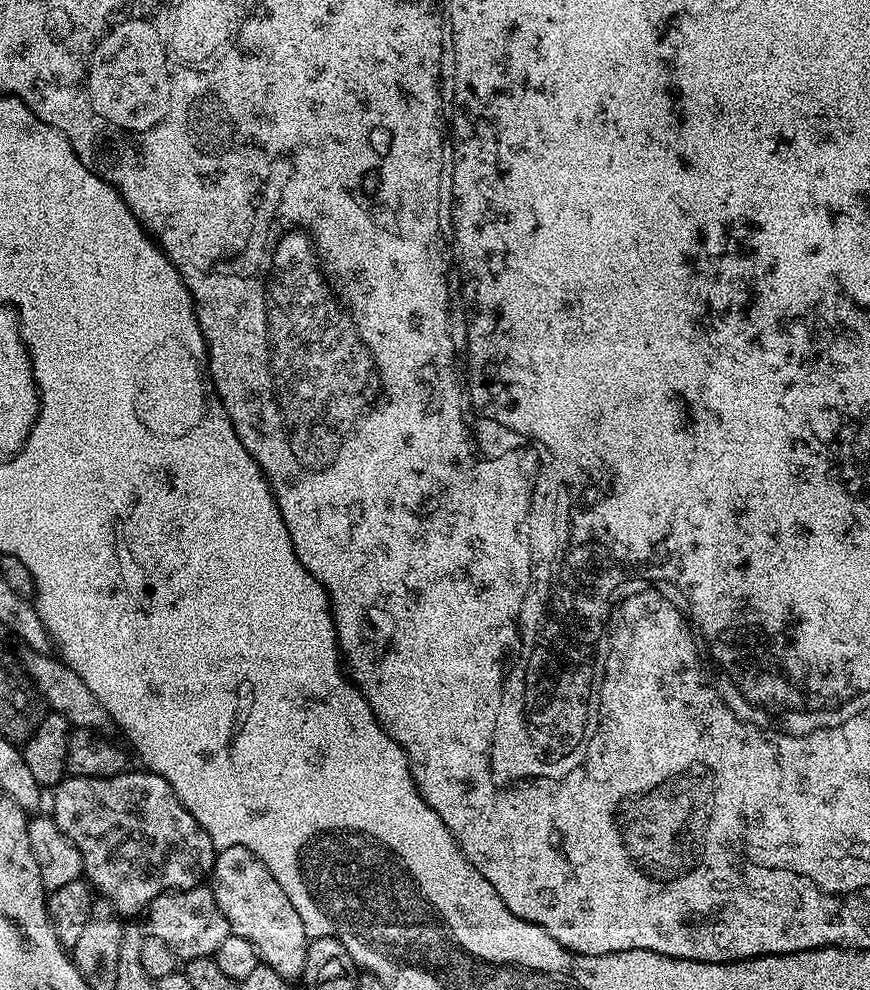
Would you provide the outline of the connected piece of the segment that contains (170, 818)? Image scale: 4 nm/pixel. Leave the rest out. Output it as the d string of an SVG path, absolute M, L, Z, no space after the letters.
M125 770L117 776L70 776L65 775L55 785L50 815L56 825L78 846L82 854L83 879L103 899L109 900L124 918L136 918L147 909L149 902L163 892L177 892L194 888L205 879L206 873L216 860L217 849L210 842L210 834L198 826L194 814L178 802L178 794L170 790L170 782L147 770Z

